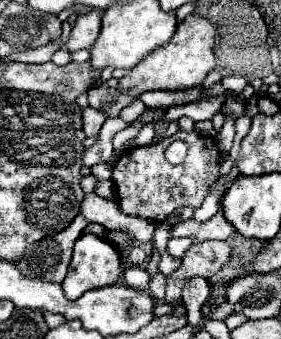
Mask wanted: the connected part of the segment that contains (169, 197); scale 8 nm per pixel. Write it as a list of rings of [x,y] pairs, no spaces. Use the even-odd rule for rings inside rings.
[[[179,129],[173,137],[157,145],[127,149],[125,153],[121,153],[119,161],[113,167],[113,183],[119,195],[119,209],[127,215],[147,217],[155,223],[165,221],[165,217],[177,207],[187,205],[197,209],[207,197],[209,185],[215,183],[217,177],[219,177],[217,141],[197,131],[183,131],[183,129]],[[177,139],[183,141],[189,147],[189,151],[187,151],[187,159],[181,165],[171,165],[163,153]]]

